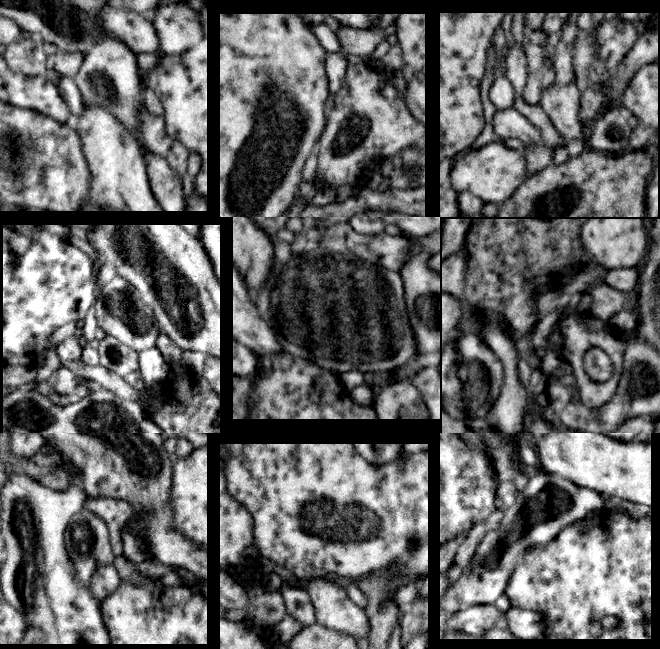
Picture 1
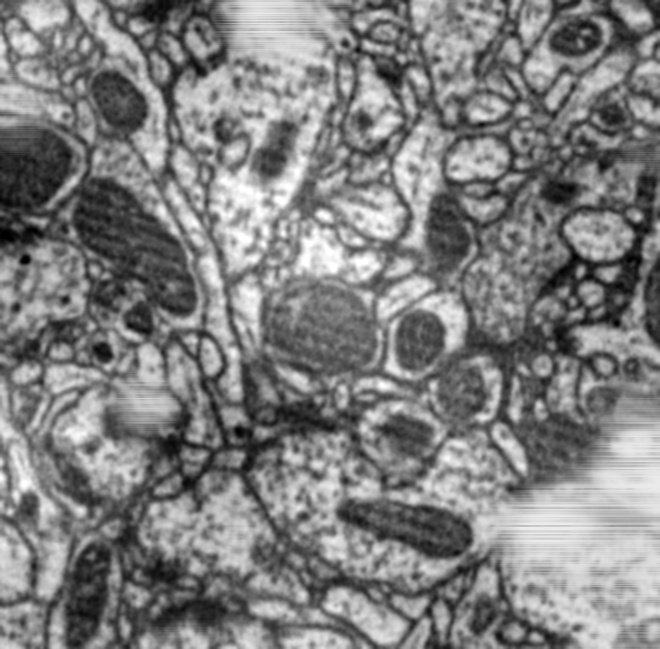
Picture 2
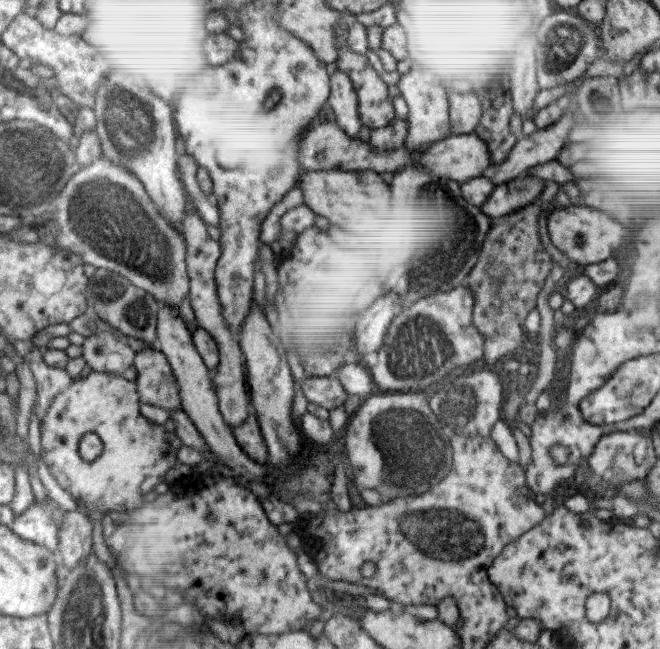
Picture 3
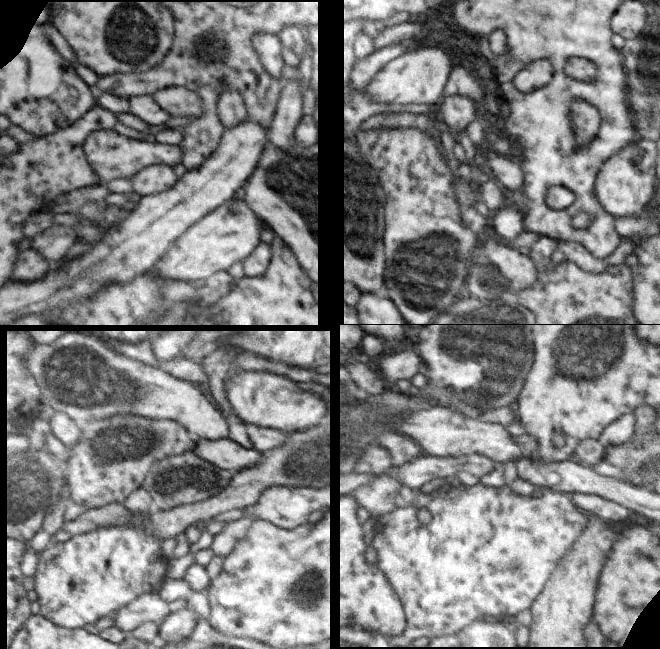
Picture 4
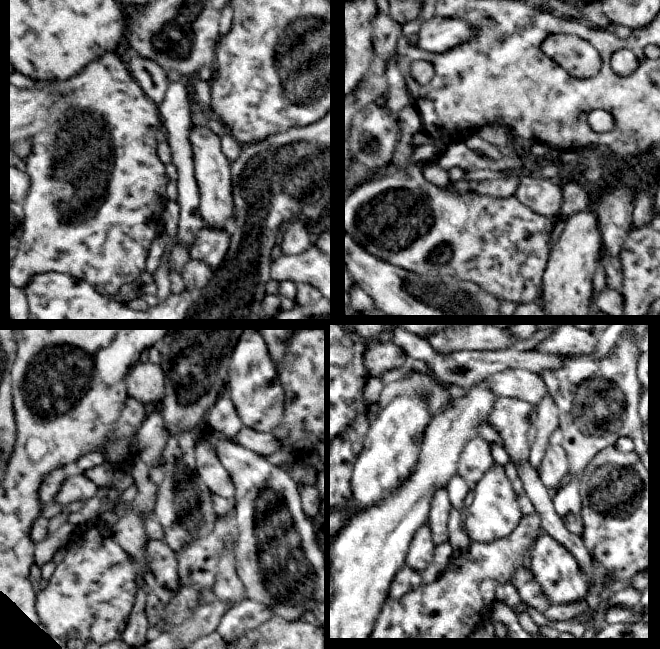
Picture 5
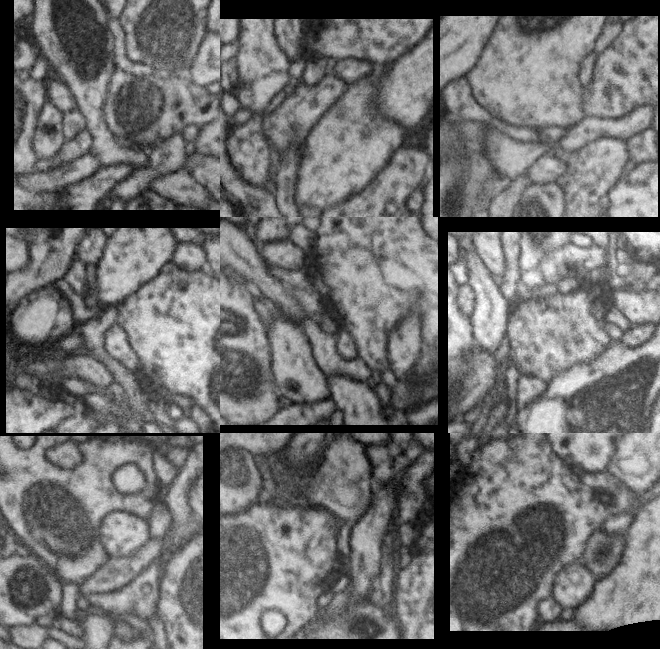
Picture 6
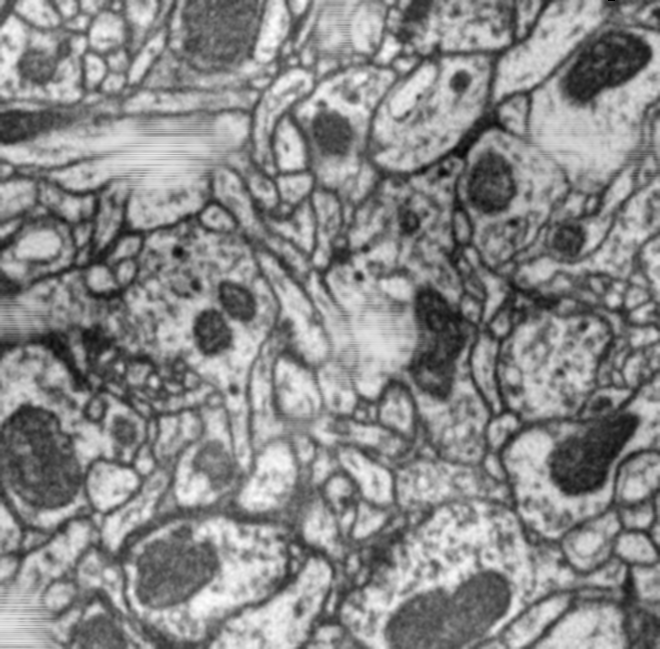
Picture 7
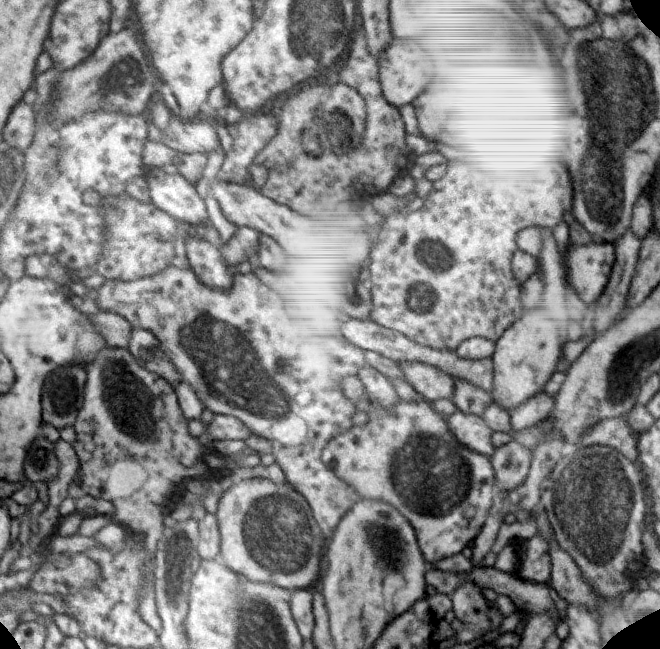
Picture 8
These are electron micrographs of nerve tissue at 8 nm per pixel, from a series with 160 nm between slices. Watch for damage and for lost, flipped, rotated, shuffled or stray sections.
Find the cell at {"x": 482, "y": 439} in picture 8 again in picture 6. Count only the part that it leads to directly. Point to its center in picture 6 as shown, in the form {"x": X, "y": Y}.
{"x": 247, "y": 149}

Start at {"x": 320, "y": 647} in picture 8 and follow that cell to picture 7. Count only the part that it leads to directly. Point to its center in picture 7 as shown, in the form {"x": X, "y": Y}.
{"x": 528, "y": 3}

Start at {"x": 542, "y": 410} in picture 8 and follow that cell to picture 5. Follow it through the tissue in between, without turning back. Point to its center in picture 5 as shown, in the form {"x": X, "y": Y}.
{"x": 510, "y": 416}

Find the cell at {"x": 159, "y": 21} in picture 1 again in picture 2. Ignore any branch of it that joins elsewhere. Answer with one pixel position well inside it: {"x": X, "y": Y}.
{"x": 202, "y": 42}

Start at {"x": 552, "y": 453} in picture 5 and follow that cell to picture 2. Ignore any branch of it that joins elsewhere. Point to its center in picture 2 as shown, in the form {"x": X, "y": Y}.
{"x": 445, "y": 241}

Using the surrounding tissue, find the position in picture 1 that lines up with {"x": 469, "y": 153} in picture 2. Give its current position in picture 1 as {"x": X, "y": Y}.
{"x": 467, "y": 165}

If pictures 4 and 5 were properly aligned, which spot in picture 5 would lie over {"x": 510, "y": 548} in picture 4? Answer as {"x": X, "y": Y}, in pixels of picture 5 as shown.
{"x": 105, "y": 158}

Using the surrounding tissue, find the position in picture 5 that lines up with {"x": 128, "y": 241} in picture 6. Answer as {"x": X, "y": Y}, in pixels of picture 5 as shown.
{"x": 572, "y": 305}

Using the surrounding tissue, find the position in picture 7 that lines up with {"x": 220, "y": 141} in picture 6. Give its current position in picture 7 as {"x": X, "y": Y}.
{"x": 276, "y": 105}

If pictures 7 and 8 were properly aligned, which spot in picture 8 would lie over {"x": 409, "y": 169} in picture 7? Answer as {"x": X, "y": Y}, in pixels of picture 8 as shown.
{"x": 355, "y": 497}

